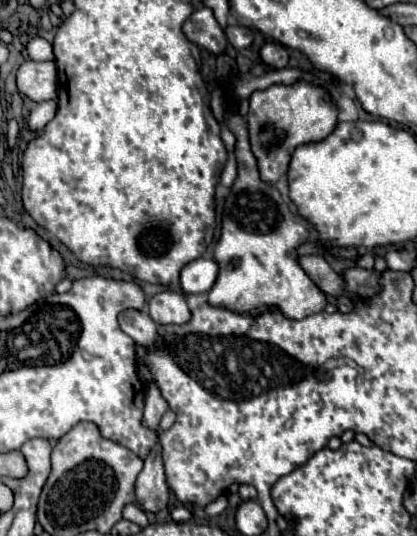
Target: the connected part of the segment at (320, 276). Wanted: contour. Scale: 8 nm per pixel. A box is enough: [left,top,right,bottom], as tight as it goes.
[298,255,342,297]

